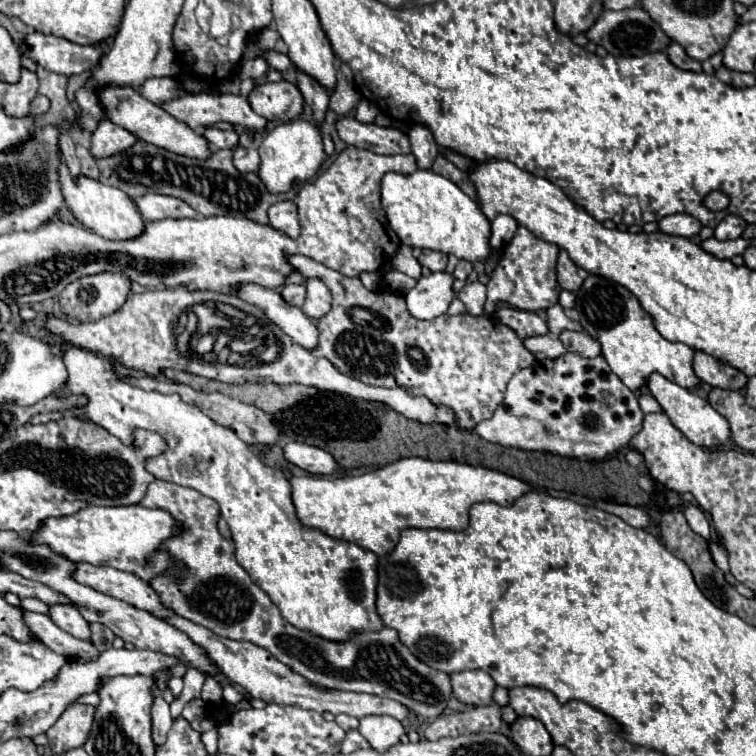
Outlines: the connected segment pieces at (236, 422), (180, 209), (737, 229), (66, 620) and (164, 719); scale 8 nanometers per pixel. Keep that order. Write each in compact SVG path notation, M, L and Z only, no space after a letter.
M126 376L124 380L128 380L130 384L136 384L144 390L156 390L156 392L164 392L164 394L170 394L170 392L178 392L182 396L184 402L188 404L194 404L198 406L206 416L210 416L216 424L222 424L226 428L230 428L242 442L246 442L248 446L262 446L262 444L274 444L278 440L278 428L272 424L272 416L264 414L262 410L258 410L256 406L252 404L244 404L240 400L234 400L230 396L224 396L220 392L200 392L200 390L194 390L192 386L186 386L186 384L174 384L174 382L168 382L164 378L154 378L154 376L144 376L144 378L130 378Z
M144 194L134 198L144 220L164 220L164 218L196 218L196 212L182 200L164 194Z
M726 216L714 230L714 238L718 240L730 240L730 238L740 238L746 228L746 222L740 220L740 216Z
M52 604L48 606L48 614L52 618L52 622L62 628L64 632L80 638L80 640L88 640L90 638L90 628L88 622L80 616L80 612L70 606L70 604Z
M152 684L150 690L152 690L152 696L154 696L154 702L152 702L152 738L154 738L156 744L162 744L164 736L172 728L174 720L172 720L168 702L164 702L164 698L162 698L160 688L156 684Z

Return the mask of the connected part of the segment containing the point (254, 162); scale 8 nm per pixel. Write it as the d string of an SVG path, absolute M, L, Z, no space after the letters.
M238 146L234 150L234 164L240 172L258 172L260 168L260 156L254 148L242 148Z

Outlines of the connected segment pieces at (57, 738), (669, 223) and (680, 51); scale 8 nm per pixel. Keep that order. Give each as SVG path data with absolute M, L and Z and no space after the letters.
M70 704L58 722L46 732L50 748L56 754L64 754L68 748L78 748L88 738L94 720L94 706Z
M670 214L666 218L662 218L658 222L660 230L664 234L672 234L672 236L684 236L684 238L692 238L700 232L702 224L690 216L690 214Z
M672 42L672 44L666 48L666 54L668 54L670 62L672 62L674 66L682 68L682 70L692 70L692 72L700 72L700 70L702 70L702 64L700 64L698 60L692 60L692 58L684 52L684 48L682 48L680 44L676 44L676 42Z

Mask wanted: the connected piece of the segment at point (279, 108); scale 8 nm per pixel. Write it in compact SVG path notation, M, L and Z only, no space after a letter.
M280 80L280 82L266 82L256 86L248 102L256 114L260 114L266 120L274 122L288 122L300 116L304 108L304 98L296 84Z

